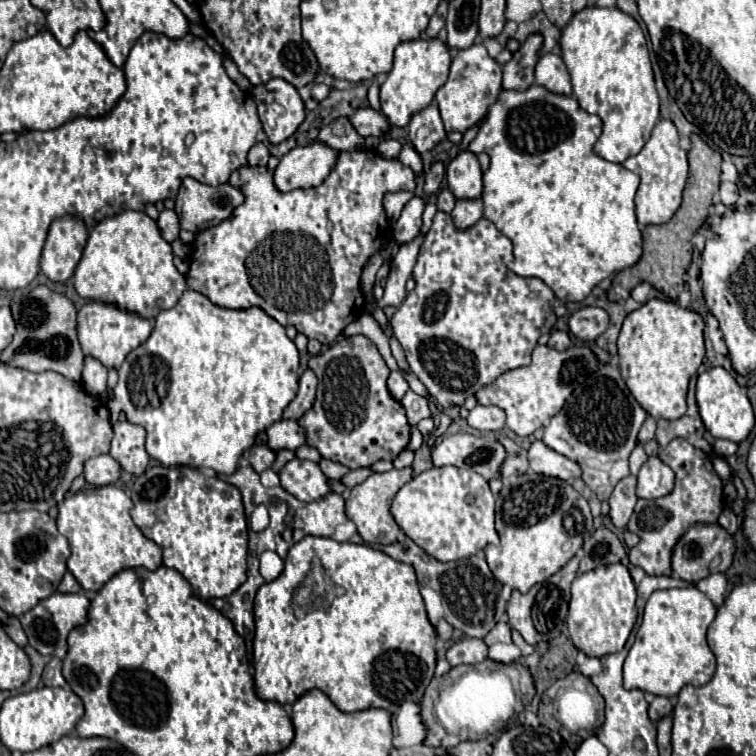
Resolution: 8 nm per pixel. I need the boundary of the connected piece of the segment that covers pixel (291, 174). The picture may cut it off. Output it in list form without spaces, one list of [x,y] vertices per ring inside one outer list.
[[[323,143],[297,147],[281,157],[273,173],[273,183],[283,193],[315,187],[325,181],[325,177],[335,165],[335,159],[337,151],[325,147]]]

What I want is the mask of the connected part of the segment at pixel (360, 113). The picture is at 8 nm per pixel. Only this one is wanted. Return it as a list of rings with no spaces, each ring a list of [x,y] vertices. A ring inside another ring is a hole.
[[[371,107],[367,109],[357,109],[353,113],[353,117],[349,117],[351,125],[355,127],[355,131],[361,135],[361,137],[381,137],[381,133],[387,129],[387,119],[385,115],[373,111]]]

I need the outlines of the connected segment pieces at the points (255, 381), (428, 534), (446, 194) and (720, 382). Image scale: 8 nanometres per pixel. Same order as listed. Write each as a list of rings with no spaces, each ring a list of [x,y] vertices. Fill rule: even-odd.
[[[187,289],[181,299],[177,301],[175,307],[165,309],[157,315],[155,319],[155,327],[151,337],[139,345],[135,351],[131,351],[127,355],[127,359],[123,361],[123,365],[119,367],[119,383],[113,389],[113,399],[107,401],[107,409],[111,413],[111,423],[115,425],[115,421],[123,415],[127,421],[131,421],[133,425],[141,425],[143,429],[147,429],[147,453],[157,459],[161,465],[165,467],[173,467],[173,465],[189,465],[189,467],[197,467],[197,469],[205,469],[211,467],[217,473],[223,475],[231,475],[235,473],[235,469],[239,467],[239,459],[241,455],[253,447],[255,439],[259,433],[263,433],[267,427],[271,427],[273,423],[283,419],[283,411],[285,407],[291,403],[291,399],[297,395],[299,389],[299,351],[295,347],[295,343],[285,335],[285,327],[279,325],[273,317],[267,317],[267,313],[263,313],[259,307],[251,307],[251,309],[223,309],[219,305],[213,305],[207,297],[203,297],[201,293]]]
[[[431,467],[399,489],[391,503],[397,525],[427,555],[437,561],[457,561],[475,555],[489,543],[499,545],[495,531],[495,497],[489,483],[467,469]]]
[[[448,188],[441,189],[437,194],[437,209],[451,213],[451,209],[455,207],[455,196]]]
[[[713,367],[705,373],[699,375],[697,379],[697,405],[701,419],[707,427],[707,431],[717,439],[729,439],[733,443],[741,443],[743,439],[749,437],[751,429],[755,427],[755,413],[749,403],[749,397],[745,389],[737,385],[737,381],[723,369],[723,367]]]

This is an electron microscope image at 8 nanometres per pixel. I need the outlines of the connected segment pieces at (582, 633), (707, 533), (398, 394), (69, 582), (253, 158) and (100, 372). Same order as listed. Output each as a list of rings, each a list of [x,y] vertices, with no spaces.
[[[623,563],[601,565],[575,577],[571,585],[571,601],[567,629],[573,645],[589,657],[603,657],[621,651],[637,619],[635,583]]]
[[[717,523],[713,525],[691,525],[689,531],[681,537],[681,541],[677,543],[675,551],[673,551],[673,571],[685,579],[687,583],[697,583],[699,579],[711,575],[711,573],[721,573],[727,571],[729,565],[733,563],[733,551],[735,551],[735,543],[733,537]]]
[[[391,371],[389,379],[387,379],[387,387],[389,387],[391,395],[393,395],[397,401],[401,401],[403,395],[409,391],[409,385],[407,385],[405,377],[401,375],[401,371]]]
[[[67,571],[61,585],[59,585],[59,591],[61,593],[81,593],[81,585],[75,581],[75,577]]]
[[[257,143],[255,147],[251,147],[249,155],[247,155],[247,165],[249,167],[257,167],[257,165],[267,165],[267,159],[269,159],[269,151],[263,143]]]
[[[85,359],[83,367],[83,387],[85,391],[95,391],[95,395],[103,393],[107,387],[107,369],[97,359]]]

